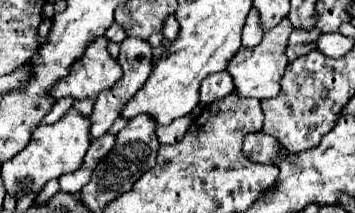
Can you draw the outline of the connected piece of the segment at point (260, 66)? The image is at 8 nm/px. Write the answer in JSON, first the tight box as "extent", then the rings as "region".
{"extent":[227,17,293,99],"region":[[[283,17],[281,23],[269,31],[265,31],[263,41],[257,47],[241,47],[233,59],[227,65],[227,71],[233,77],[235,91],[241,97],[255,97],[255,99],[269,99],[279,93],[279,81],[283,77],[283,71],[287,67],[287,57],[285,57],[285,47],[289,33],[293,31],[293,25],[289,17]]]}

